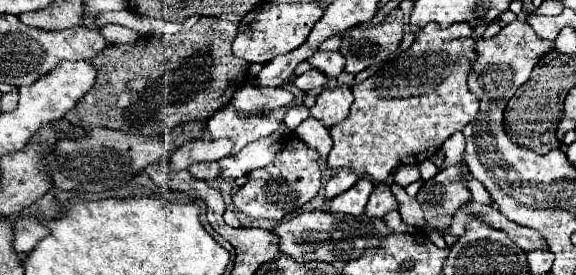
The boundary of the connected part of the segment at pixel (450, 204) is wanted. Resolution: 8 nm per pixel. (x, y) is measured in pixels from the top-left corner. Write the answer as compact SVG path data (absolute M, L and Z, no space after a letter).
M452 165L440 171L434 179L424 181L416 199L422 205L424 219L430 225L448 229L454 213L472 197L460 179L460 165Z

